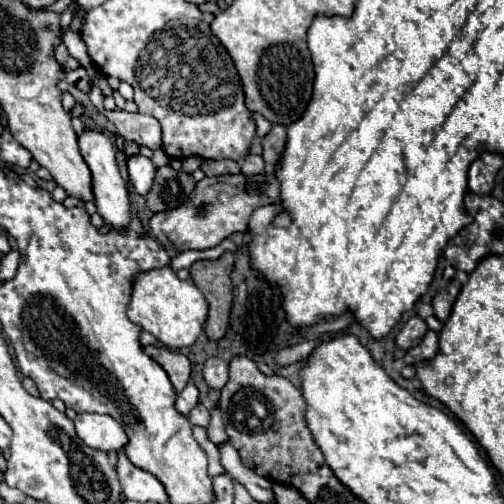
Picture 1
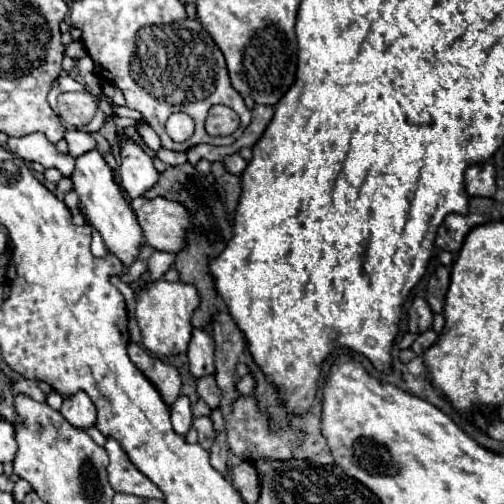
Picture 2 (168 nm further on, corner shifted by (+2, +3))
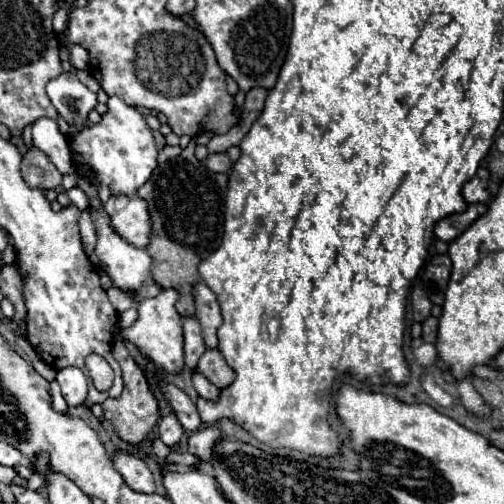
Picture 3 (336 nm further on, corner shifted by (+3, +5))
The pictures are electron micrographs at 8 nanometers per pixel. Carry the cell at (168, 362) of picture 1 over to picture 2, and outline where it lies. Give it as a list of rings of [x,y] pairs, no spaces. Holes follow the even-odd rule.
[[[129,343],[127,353],[129,353],[131,361],[143,371],[143,375],[157,387],[163,401],[167,405],[173,405],[173,401],[181,393],[181,377],[179,377],[177,367],[161,361],[159,357],[153,357],[137,343]]]

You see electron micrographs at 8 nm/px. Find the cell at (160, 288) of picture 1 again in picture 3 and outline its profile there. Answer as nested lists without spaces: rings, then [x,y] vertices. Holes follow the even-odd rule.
[[[162,289],[158,297],[154,299],[142,299],[138,303],[138,321],[124,329],[124,339],[132,341],[134,345],[140,347],[144,355],[148,355],[160,369],[176,375],[184,369],[184,337],[182,337],[182,317],[176,311],[176,301],[178,301],[178,291],[174,289]]]

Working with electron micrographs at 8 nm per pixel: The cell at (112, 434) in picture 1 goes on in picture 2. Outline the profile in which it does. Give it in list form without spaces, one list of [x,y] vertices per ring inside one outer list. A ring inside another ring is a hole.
[[[77,393],[75,397],[63,401],[61,415],[77,429],[89,429],[95,427],[95,405],[85,393]]]

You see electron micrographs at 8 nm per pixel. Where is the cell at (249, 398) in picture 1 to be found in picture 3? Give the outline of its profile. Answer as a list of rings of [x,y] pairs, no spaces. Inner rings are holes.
[[[194,283],[194,301],[196,301],[196,319],[202,325],[202,337],[204,343],[210,349],[218,347],[218,337],[216,331],[222,325],[222,315],[220,315],[220,305],[216,301],[216,295],[202,283]]]

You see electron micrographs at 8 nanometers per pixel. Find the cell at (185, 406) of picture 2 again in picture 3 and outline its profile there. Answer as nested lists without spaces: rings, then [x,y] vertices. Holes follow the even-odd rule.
[[[170,413],[170,415],[166,415],[166,417],[160,421],[160,425],[158,425],[158,433],[160,433],[160,439],[164,441],[164,445],[174,447],[174,445],[180,441],[184,429],[182,429],[180,421],[176,419],[176,415]]]

